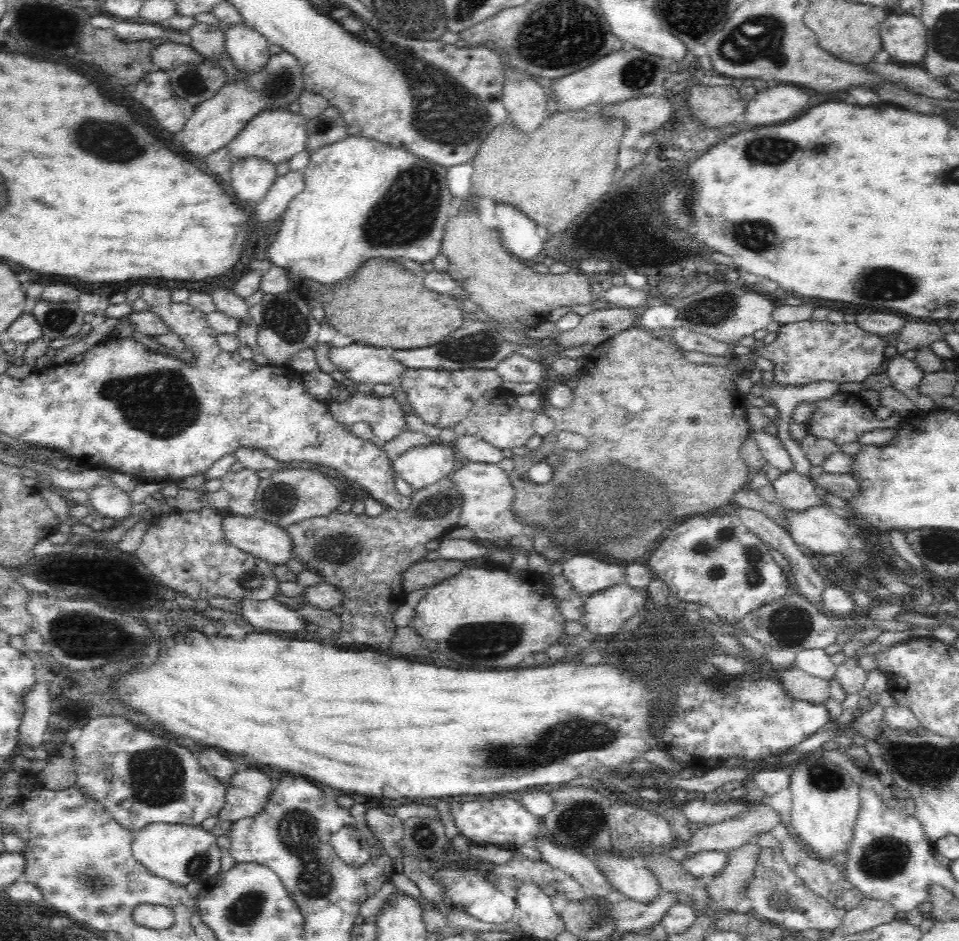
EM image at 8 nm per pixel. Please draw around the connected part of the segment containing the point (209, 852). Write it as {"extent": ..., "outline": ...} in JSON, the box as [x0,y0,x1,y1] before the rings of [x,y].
{"extent":[131,823,224,886],"outline":[[[155,823],[135,833],[134,840],[132,840],[131,844],[131,851],[133,857],[144,868],[148,869],[148,872],[151,872],[156,877],[176,883],[178,886],[186,886],[190,882],[203,883],[210,876],[220,874],[218,869],[220,868],[220,858],[222,858],[224,852],[216,845],[216,839],[211,832],[206,832],[201,827]]]}

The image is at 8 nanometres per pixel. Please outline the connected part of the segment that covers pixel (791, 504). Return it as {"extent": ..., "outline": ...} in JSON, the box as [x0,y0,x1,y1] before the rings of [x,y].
{"extent":[770,468,822,510],"outline":[[[794,468],[784,470],[770,483],[781,508],[806,510],[822,504],[821,493],[815,488],[813,480]]]}

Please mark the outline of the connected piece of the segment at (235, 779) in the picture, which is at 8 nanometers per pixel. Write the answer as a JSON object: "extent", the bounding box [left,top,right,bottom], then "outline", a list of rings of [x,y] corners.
{"extent":[218,768,276,824],"outline":[[[250,768],[246,772],[233,774],[226,785],[226,802],[218,819],[234,824],[242,818],[258,818],[275,789],[276,782],[266,774]]]}

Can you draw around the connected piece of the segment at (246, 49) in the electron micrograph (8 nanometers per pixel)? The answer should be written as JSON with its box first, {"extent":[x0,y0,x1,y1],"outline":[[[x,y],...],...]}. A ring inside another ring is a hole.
{"extent":[223,23,272,75],"outline":[[[245,23],[223,28],[225,33],[225,49],[226,53],[232,59],[236,70],[242,75],[255,75],[256,73],[263,73],[264,67],[268,64],[272,53],[268,49],[270,45],[269,40],[266,40],[262,34],[251,26]]]}

